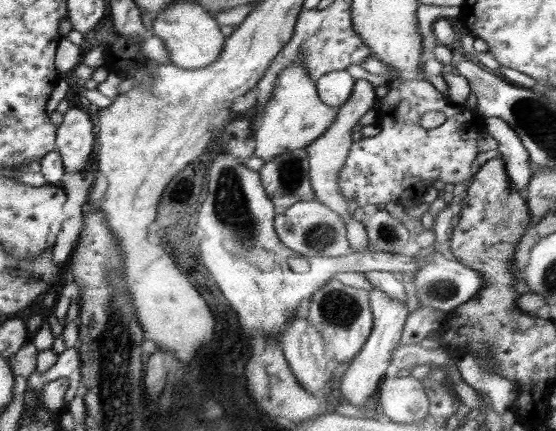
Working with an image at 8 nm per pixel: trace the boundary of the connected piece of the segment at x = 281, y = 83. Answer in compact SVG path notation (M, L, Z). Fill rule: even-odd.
M302 60L292 62L278 76L274 93L258 118L252 139L254 155L269 162L286 150L306 149L333 124L337 111L321 102L316 83L310 79Z

